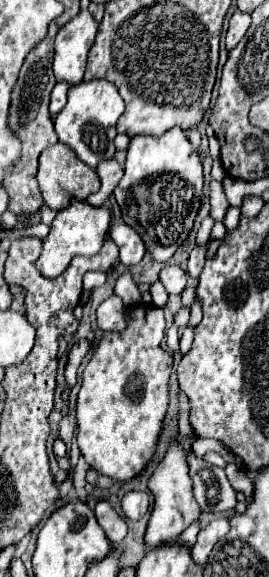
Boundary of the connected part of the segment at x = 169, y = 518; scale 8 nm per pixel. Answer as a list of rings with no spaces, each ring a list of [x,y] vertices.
[[[170,442],[170,448],[160,462],[158,470],[148,480],[148,488],[154,494],[154,508],[148,520],[148,530],[144,534],[144,544],[148,550],[160,548],[164,544],[174,544],[178,536],[200,516],[200,508],[192,496],[192,480],[188,476],[188,462],[186,462],[186,450],[180,448],[176,442]]]

